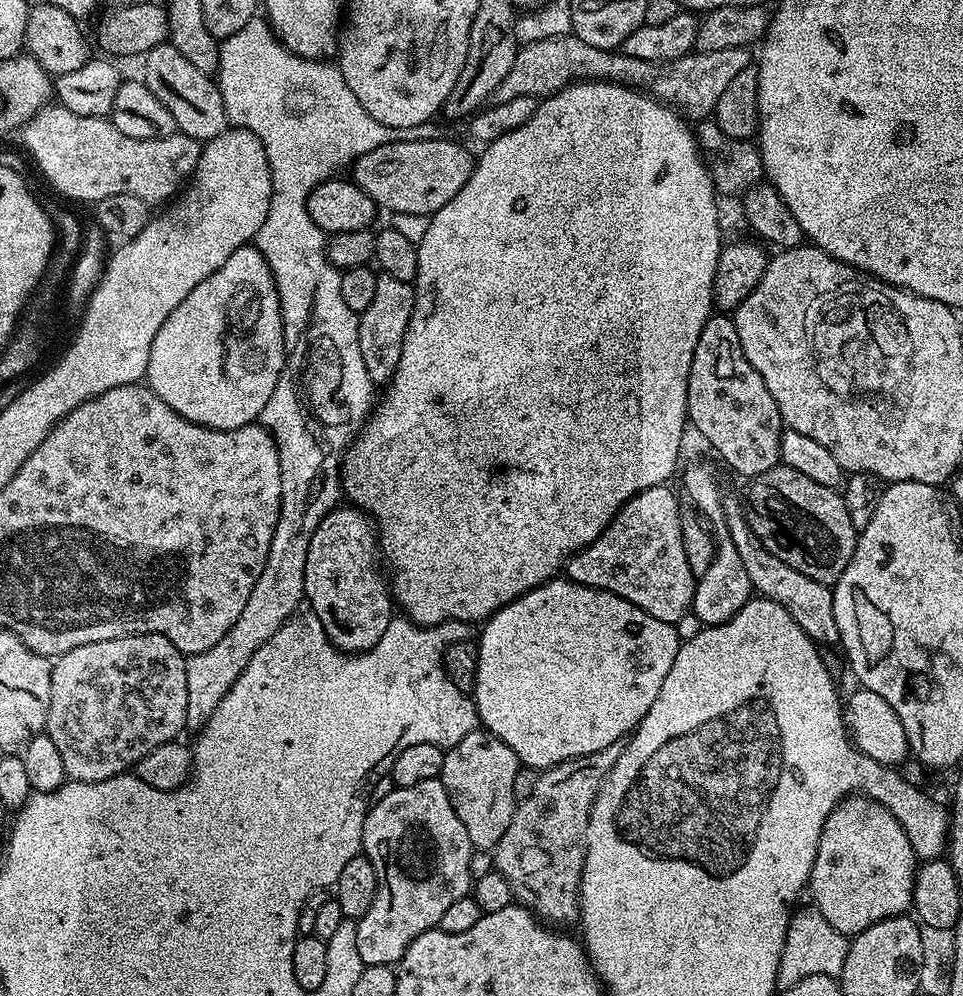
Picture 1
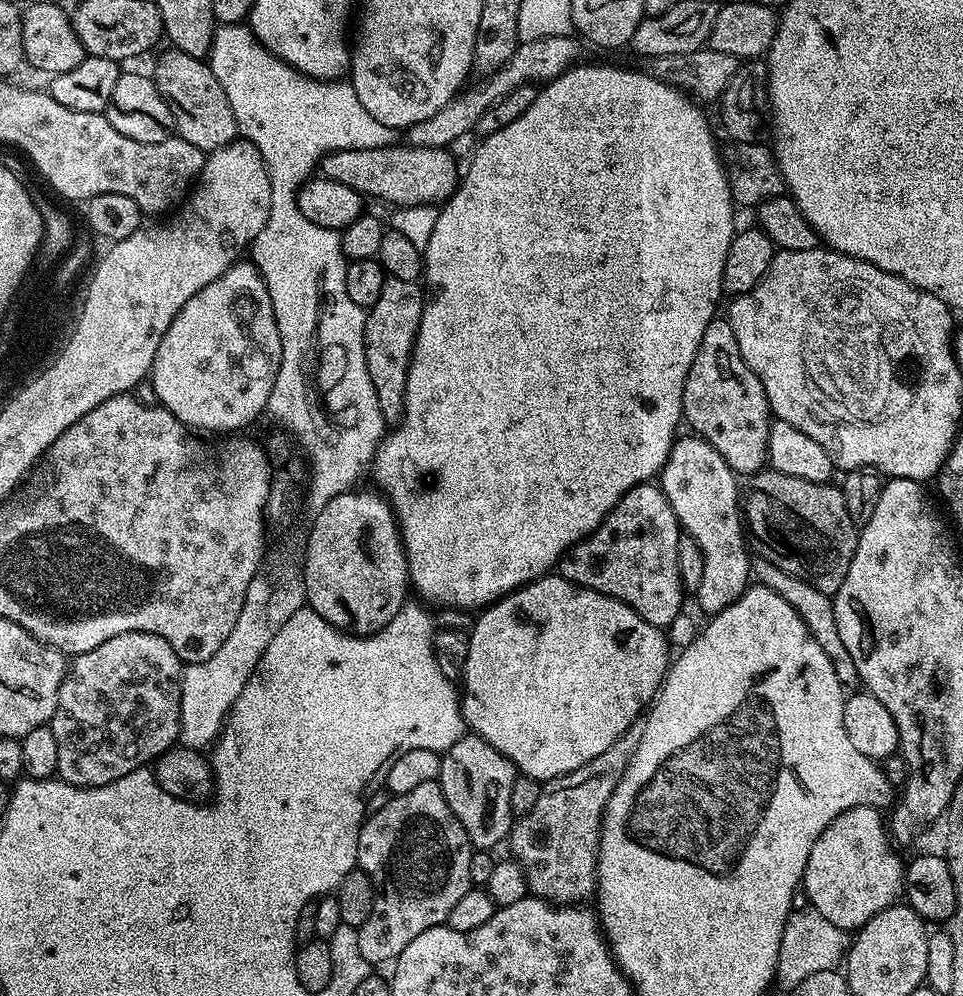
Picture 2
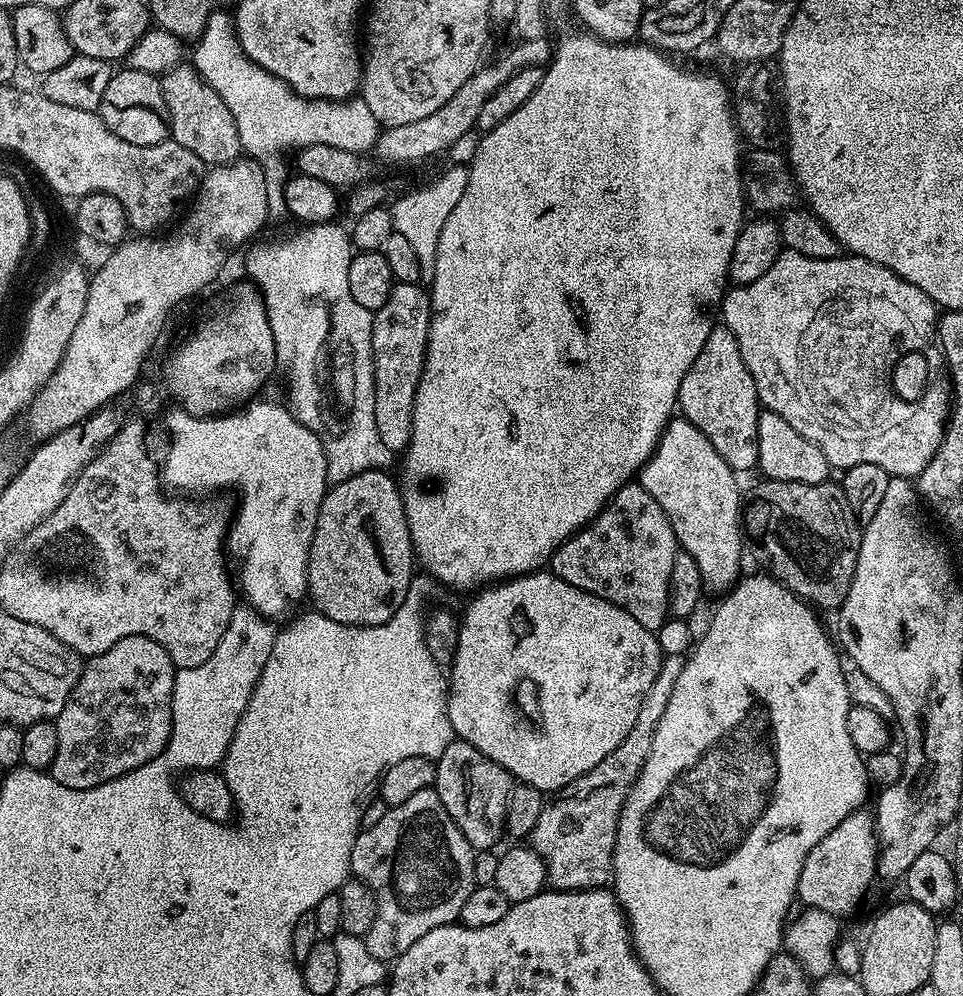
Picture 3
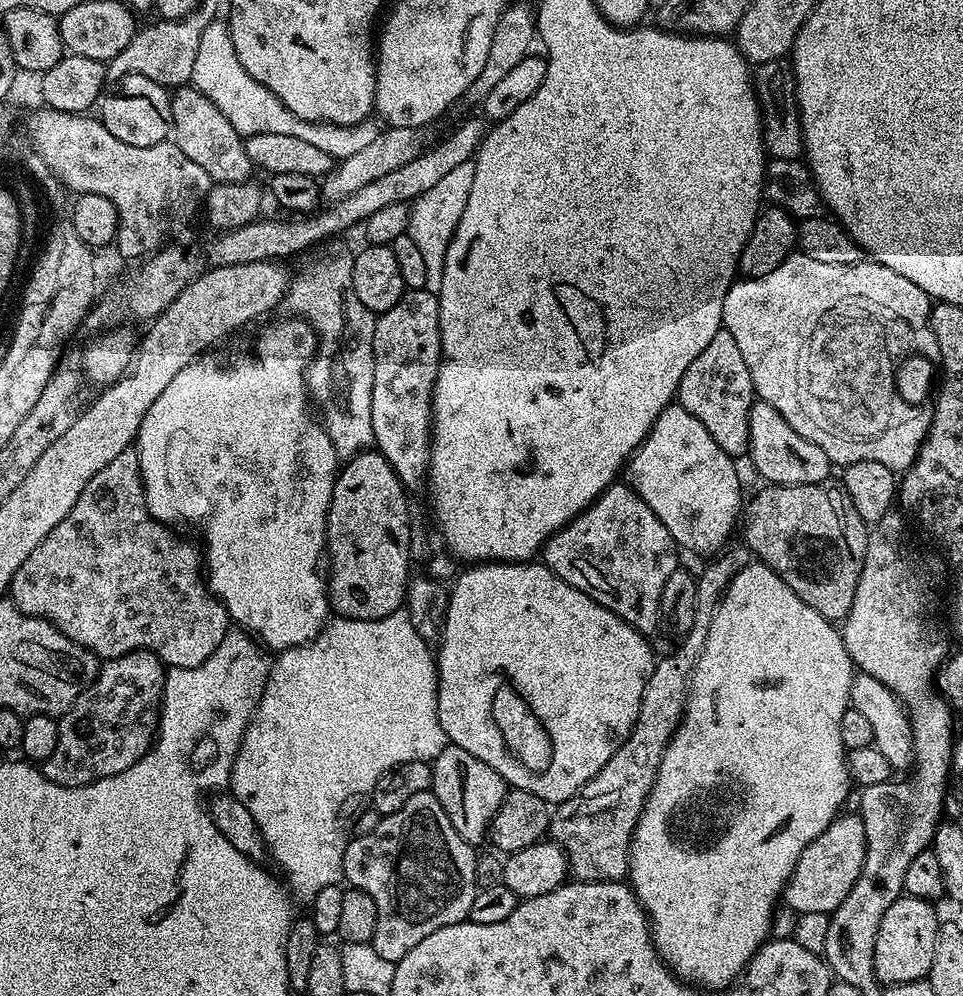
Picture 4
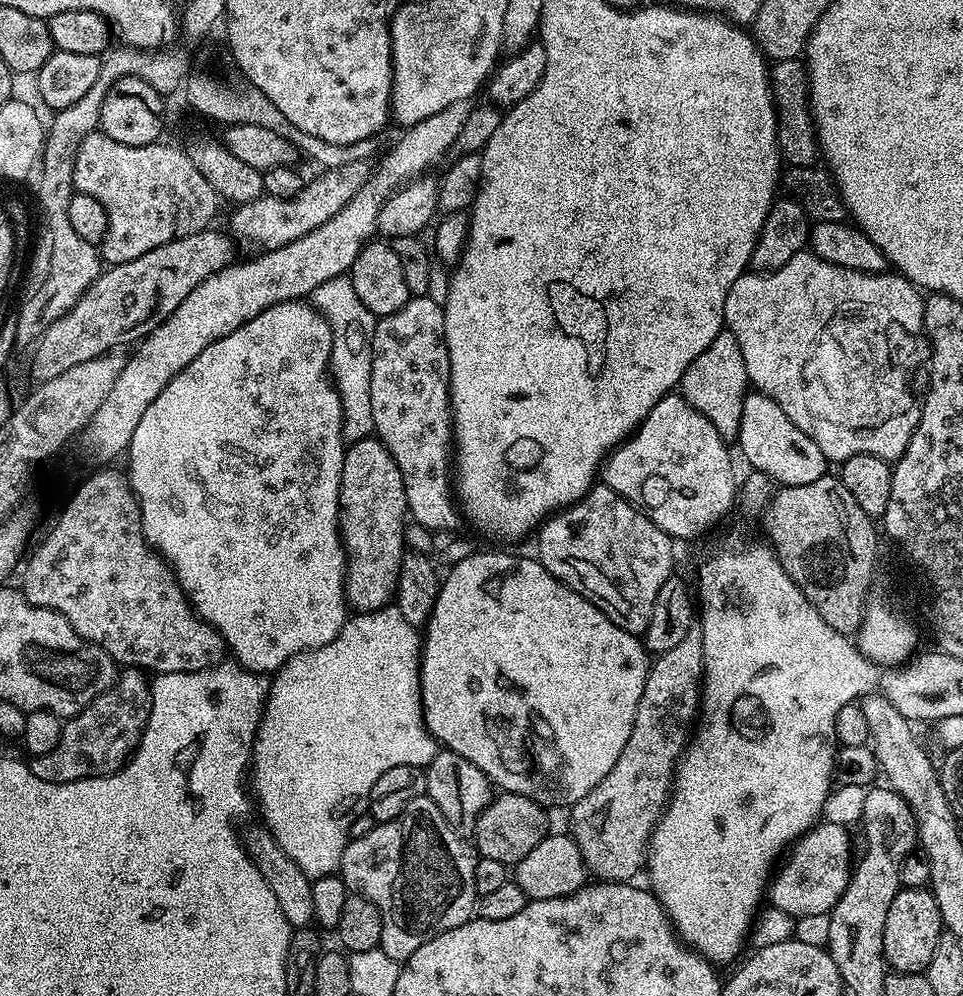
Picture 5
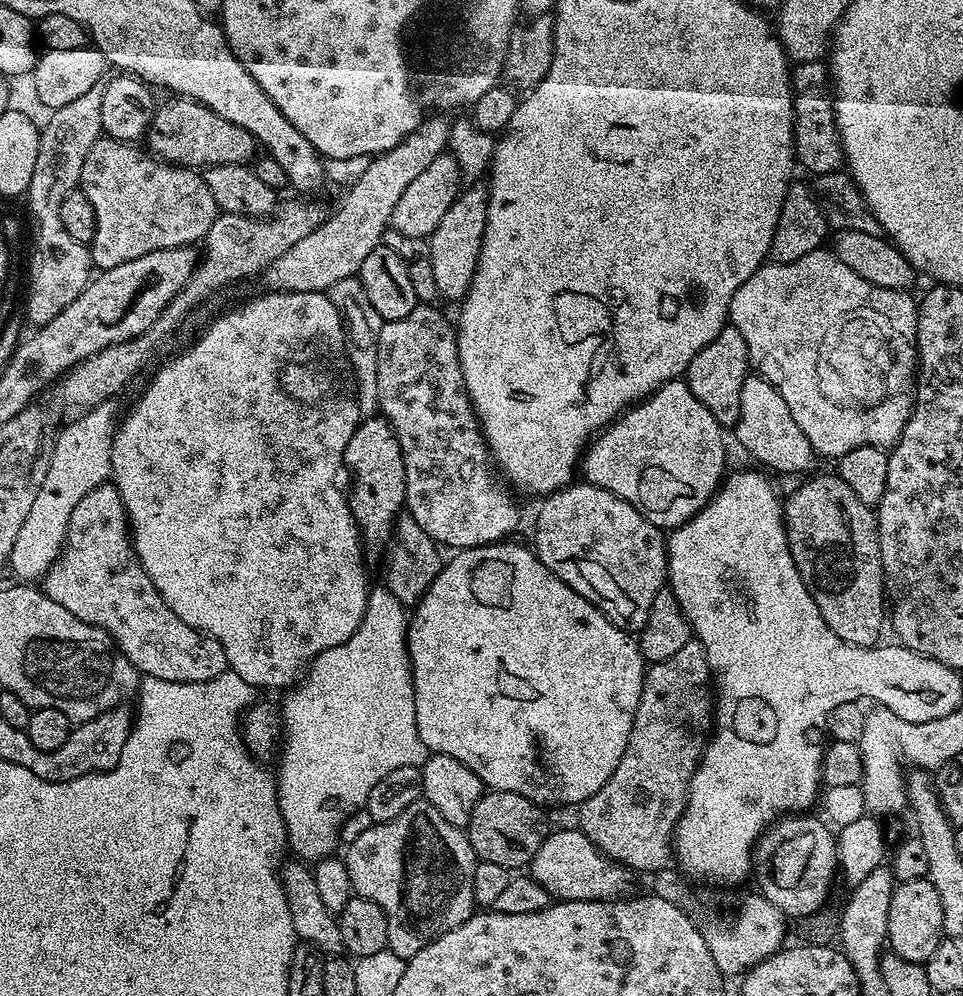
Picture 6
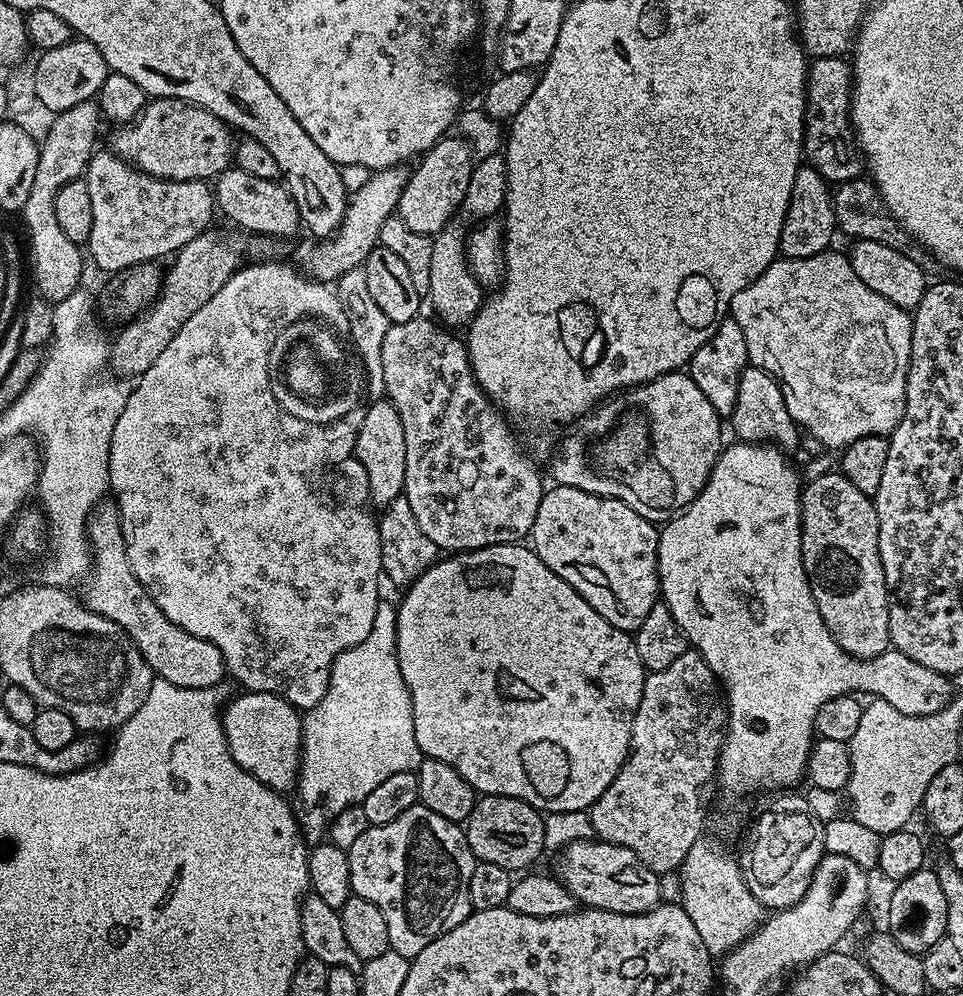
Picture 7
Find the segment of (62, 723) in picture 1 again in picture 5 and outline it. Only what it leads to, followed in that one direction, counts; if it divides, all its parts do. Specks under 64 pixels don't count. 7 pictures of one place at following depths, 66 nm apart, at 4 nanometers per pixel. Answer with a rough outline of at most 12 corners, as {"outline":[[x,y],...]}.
{"outline":[[139,669],[69,717],[58,746],[29,761],[65,784],[123,768],[152,708]]}

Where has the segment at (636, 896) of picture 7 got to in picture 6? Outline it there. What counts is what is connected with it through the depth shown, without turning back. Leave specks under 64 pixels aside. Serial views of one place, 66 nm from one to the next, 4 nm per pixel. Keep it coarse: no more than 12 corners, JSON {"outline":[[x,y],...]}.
{"outline":[[576,826],[549,831],[530,875],[562,900],[615,900],[631,868]]}

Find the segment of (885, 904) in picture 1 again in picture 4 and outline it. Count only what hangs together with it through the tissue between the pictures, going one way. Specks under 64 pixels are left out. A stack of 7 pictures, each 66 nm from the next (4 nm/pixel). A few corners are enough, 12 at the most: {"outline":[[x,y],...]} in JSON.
{"outline":[[841,814],[798,858],[782,893],[832,913],[864,865],[859,815]]}

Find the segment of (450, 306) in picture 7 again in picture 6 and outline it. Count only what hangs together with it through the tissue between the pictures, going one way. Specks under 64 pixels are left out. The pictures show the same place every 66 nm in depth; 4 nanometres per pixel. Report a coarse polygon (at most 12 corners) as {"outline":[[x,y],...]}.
{"outline":[[469,183],[427,239],[436,291],[472,284],[487,187]]}

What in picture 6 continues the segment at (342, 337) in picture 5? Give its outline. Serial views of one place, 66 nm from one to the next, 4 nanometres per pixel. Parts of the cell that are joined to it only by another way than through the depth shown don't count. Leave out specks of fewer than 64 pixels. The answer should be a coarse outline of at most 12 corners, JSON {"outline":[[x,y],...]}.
{"outline":[[356,276],[330,289],[361,417],[377,415],[381,318]]}

